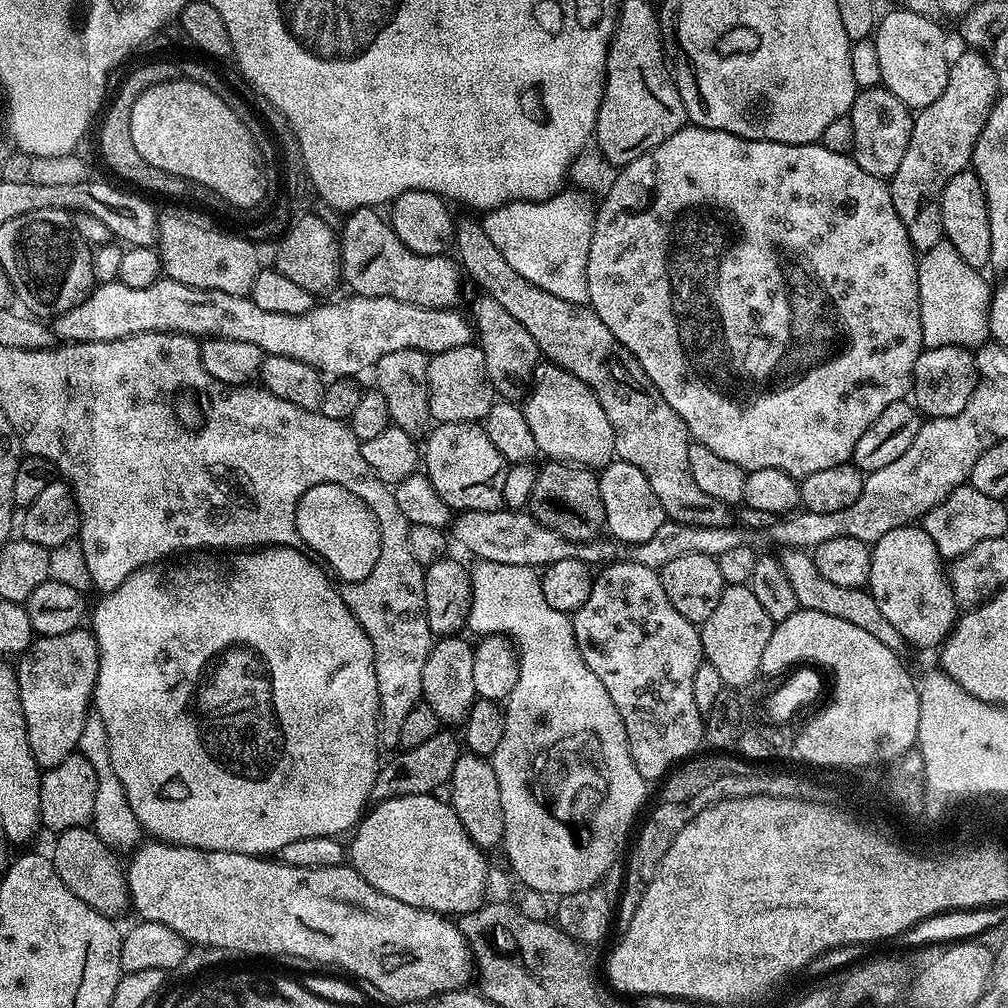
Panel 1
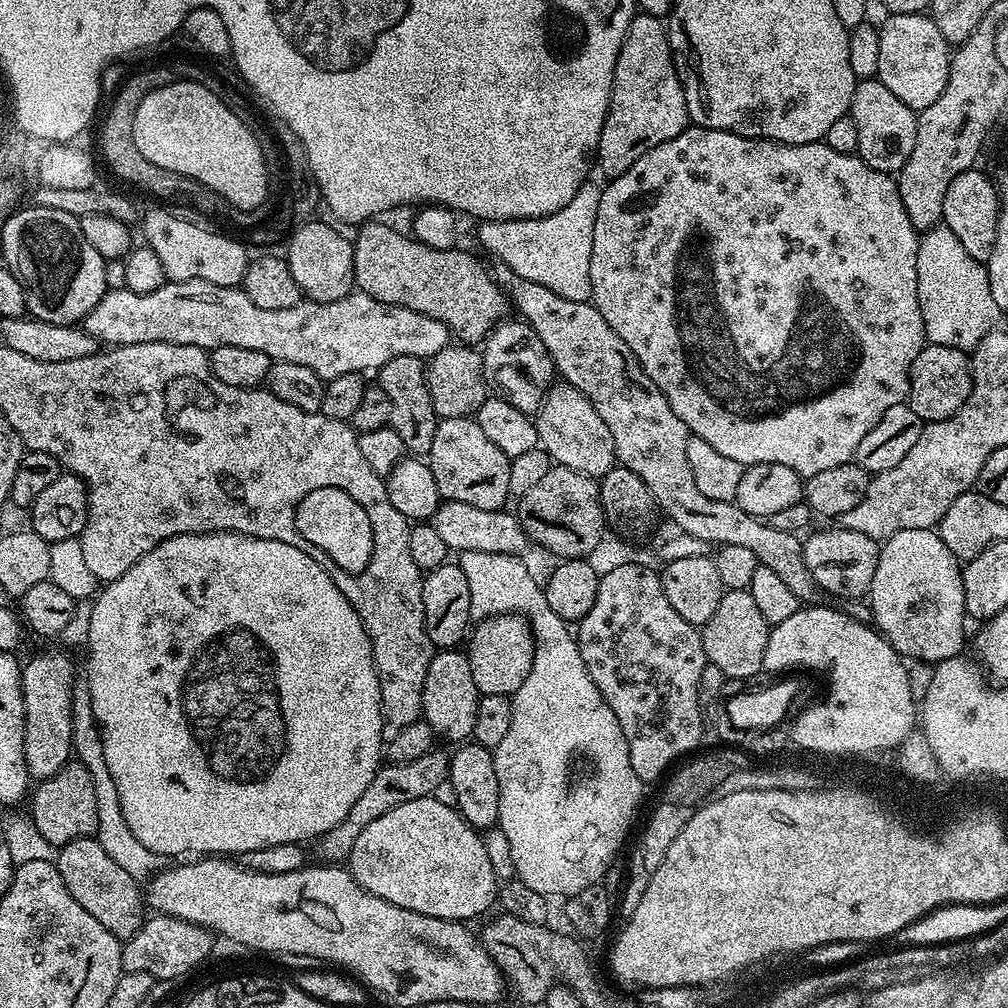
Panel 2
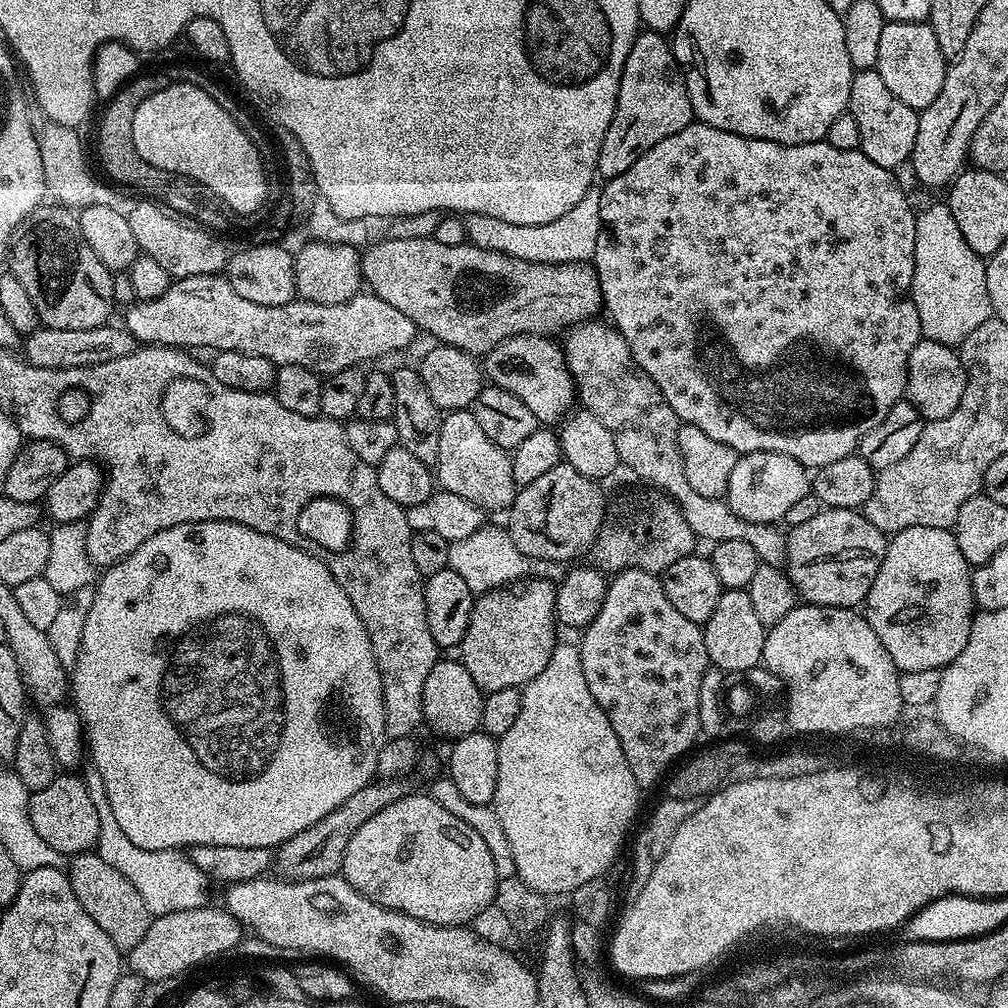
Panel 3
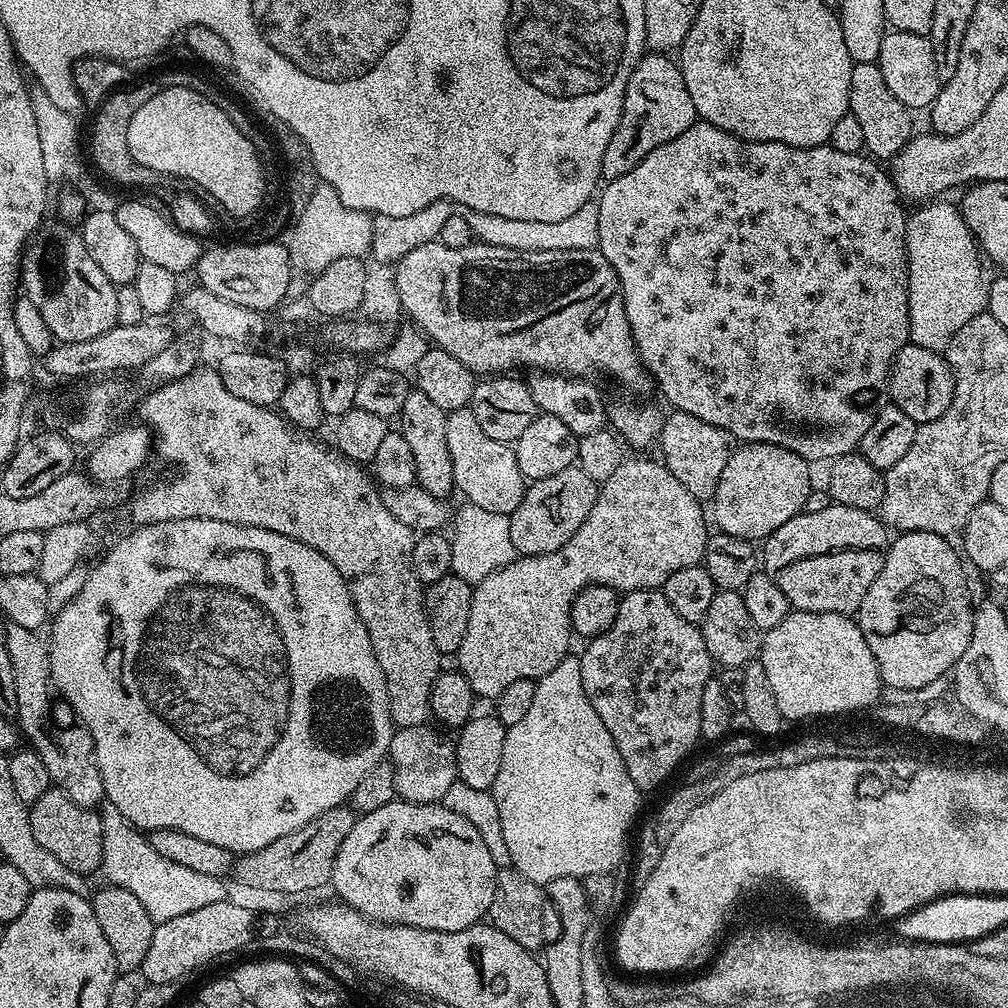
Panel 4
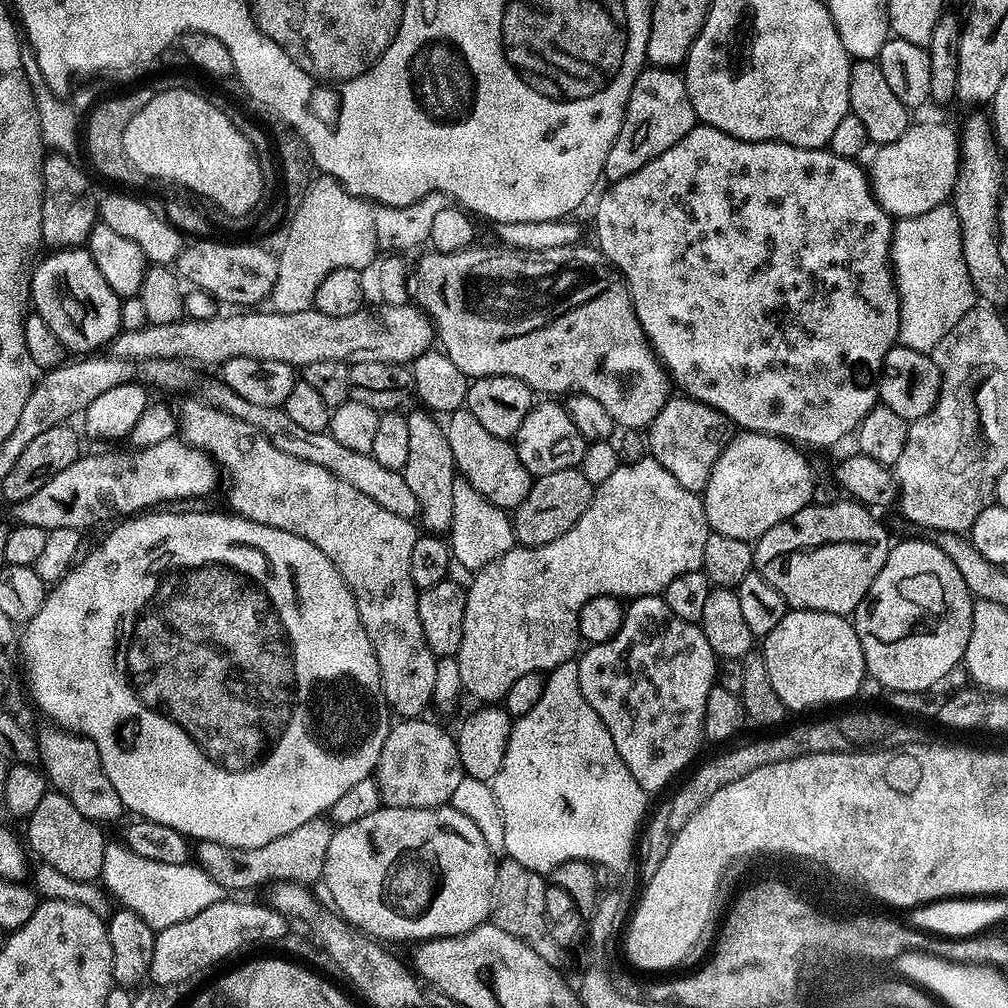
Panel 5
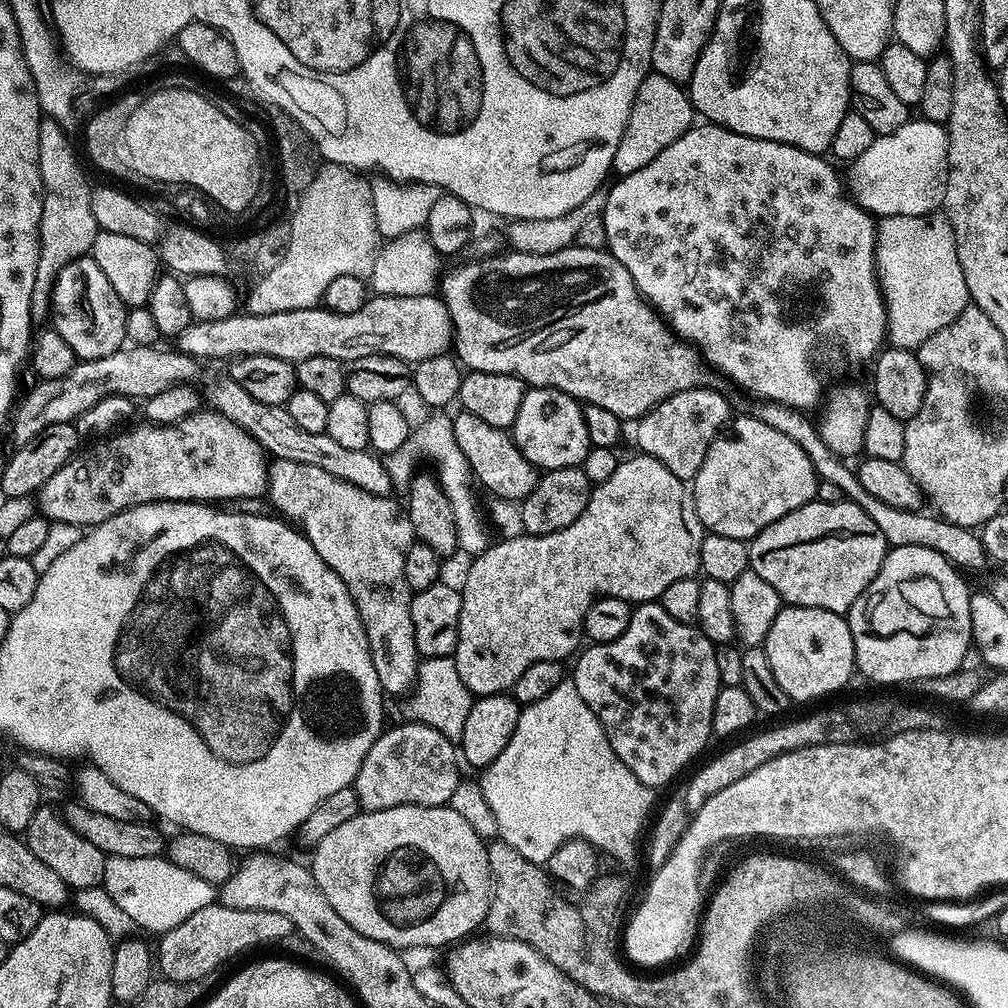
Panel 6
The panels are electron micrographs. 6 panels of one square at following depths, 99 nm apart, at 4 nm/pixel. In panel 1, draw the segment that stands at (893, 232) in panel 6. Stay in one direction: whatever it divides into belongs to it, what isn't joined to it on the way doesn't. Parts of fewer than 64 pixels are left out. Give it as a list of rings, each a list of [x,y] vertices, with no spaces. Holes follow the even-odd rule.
[[[943,239],[934,246],[934,250],[923,253],[918,260],[918,298],[920,299],[920,317],[922,318],[922,338],[925,348],[954,346],[975,350],[989,339],[988,311],[992,305],[993,285],[988,285],[985,273],[979,268],[962,262],[962,256],[949,240]]]

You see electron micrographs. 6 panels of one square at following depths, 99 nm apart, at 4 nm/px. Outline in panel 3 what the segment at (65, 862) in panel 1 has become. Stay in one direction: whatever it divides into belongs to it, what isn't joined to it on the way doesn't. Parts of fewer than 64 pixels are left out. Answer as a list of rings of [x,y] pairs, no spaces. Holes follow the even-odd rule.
[[[95,850],[90,852],[80,852],[71,857],[70,863],[66,869],[70,878],[70,886],[74,890],[74,898],[82,902],[82,910],[106,930],[106,938],[114,942],[114,946],[122,954],[127,954],[138,942],[142,942],[146,930],[153,922],[153,915],[149,912],[146,902],[142,902],[142,894],[134,890],[134,885],[118,874],[114,866],[102,862],[102,858]]]

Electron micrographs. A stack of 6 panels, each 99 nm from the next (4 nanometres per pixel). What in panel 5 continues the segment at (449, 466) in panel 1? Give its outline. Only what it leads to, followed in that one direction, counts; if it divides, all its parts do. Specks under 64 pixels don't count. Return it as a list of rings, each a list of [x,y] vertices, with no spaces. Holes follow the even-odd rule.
[[[467,407],[459,408],[447,417],[446,431],[459,475],[468,480],[470,486],[474,486],[478,494],[482,494],[482,498],[499,508],[515,510],[522,498],[530,494],[534,477],[526,470],[526,466],[522,466],[515,447],[509,441],[490,434],[490,430],[485,430],[482,422],[478,422],[478,418],[474,418]]]

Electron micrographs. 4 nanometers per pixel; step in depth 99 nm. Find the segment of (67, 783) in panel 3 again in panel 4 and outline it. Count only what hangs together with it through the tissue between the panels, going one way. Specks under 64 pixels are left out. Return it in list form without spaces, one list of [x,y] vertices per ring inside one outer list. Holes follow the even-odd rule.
[[[53,786],[46,790],[46,794],[42,794],[42,798],[38,798],[38,802],[30,805],[28,817],[30,818],[30,830],[34,830],[34,838],[38,838],[40,845],[45,850],[50,850],[50,854],[54,854],[54,858],[58,858],[58,862],[62,862],[67,869],[74,870],[78,875],[85,878],[91,877],[91,872],[94,874],[100,872],[102,822],[99,811],[78,806],[78,802],[70,802],[70,798],[66,798],[66,794],[61,788]]]

